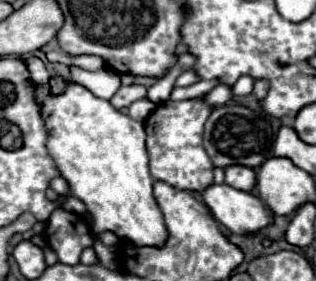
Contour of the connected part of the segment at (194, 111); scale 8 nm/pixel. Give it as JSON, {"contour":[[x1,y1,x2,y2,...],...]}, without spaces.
{"contour":[[202,99,190,101,164,101,144,121,148,139,146,149,150,155,150,175,154,181,164,181,170,187,186,191,202,191,214,183,212,161,202,147,202,129,212,113,212,107]]}

